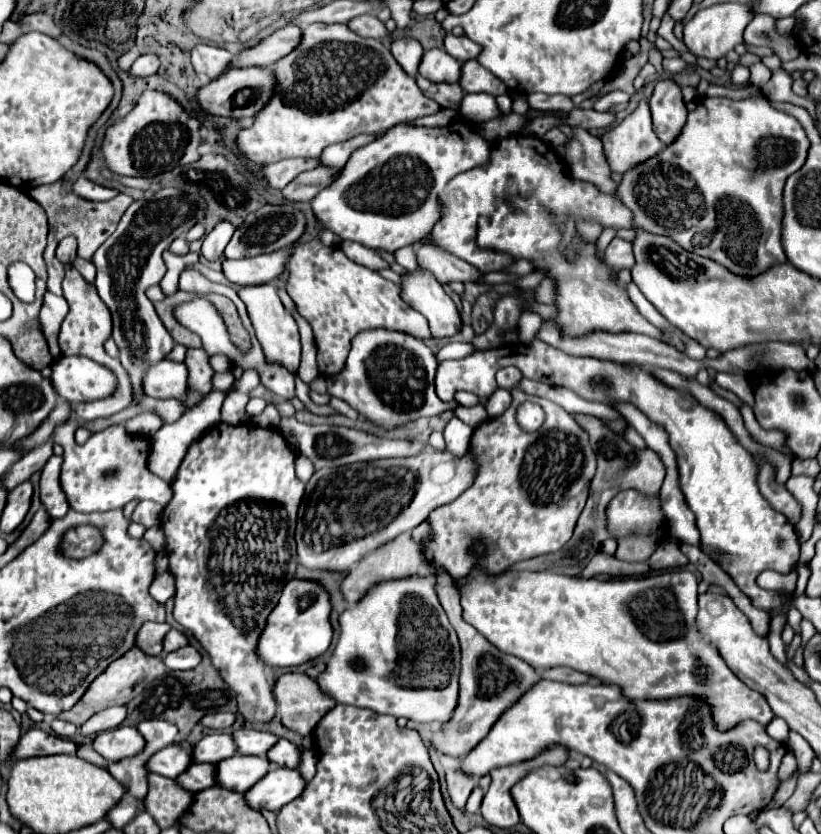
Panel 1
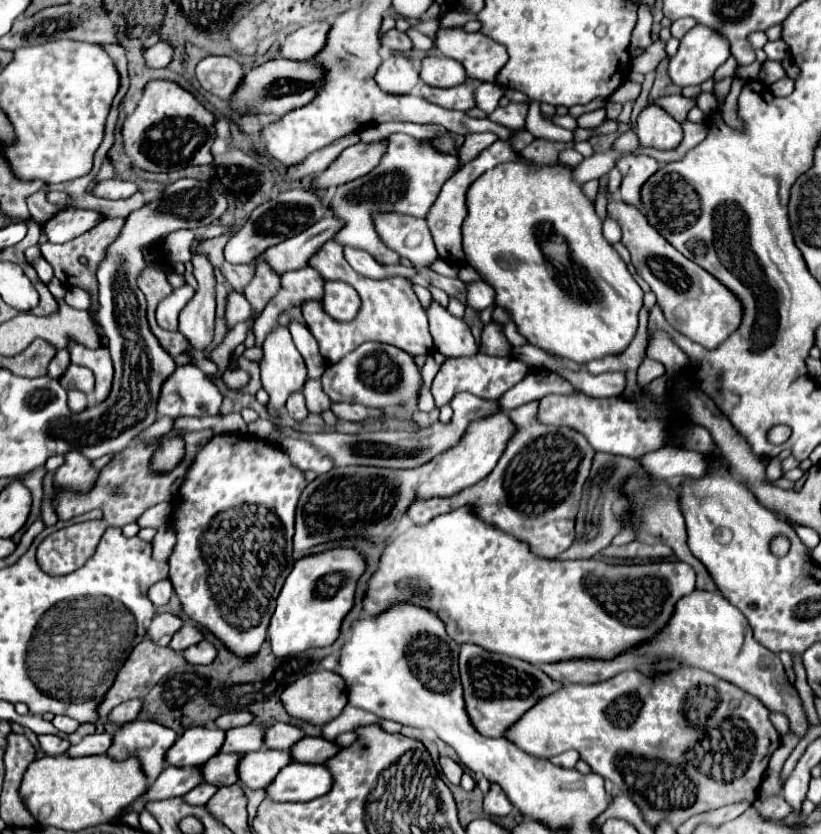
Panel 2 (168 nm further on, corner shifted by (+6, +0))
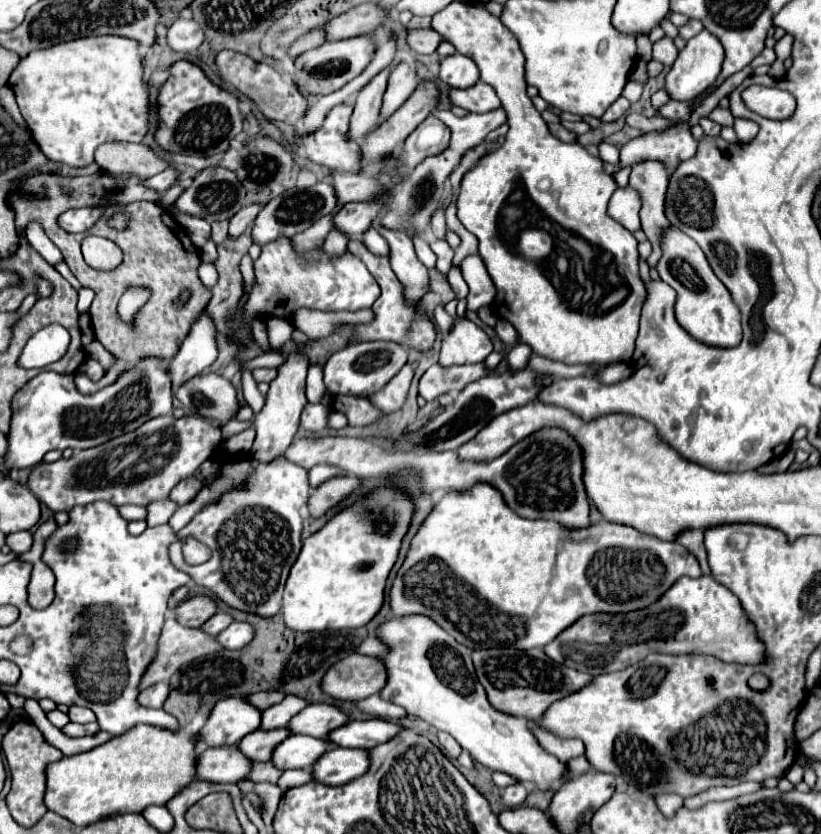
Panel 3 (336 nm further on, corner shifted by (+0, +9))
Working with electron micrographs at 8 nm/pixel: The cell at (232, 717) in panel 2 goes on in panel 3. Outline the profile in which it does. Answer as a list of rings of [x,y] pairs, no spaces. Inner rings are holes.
[[[259,692],[259,694],[249,696],[249,702],[251,702],[255,708],[265,710],[265,708],[269,708],[269,706],[279,704],[283,698],[285,698],[285,694],[281,694],[281,692]]]

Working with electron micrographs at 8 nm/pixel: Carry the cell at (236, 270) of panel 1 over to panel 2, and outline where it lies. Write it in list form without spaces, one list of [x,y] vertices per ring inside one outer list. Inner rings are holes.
[[[327,215],[311,225],[311,229],[307,229],[305,233],[299,233],[297,237],[271,247],[261,259],[265,259],[279,275],[283,275],[285,271],[301,269],[327,241],[335,237],[339,229],[343,229],[343,219]]]

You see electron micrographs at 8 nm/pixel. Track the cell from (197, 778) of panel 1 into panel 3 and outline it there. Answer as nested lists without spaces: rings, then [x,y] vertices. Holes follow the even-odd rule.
[[[277,728],[277,730],[255,730],[249,736],[245,736],[237,748],[241,748],[241,752],[245,752],[245,756],[249,756],[253,762],[267,762],[271,758],[273,748],[283,742],[289,736],[287,728]]]

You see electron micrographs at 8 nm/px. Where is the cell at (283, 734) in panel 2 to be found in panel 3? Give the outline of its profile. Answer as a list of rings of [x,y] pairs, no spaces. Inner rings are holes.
[[[309,704],[309,708],[303,708],[297,716],[293,716],[287,728],[295,734],[309,734],[313,738],[325,738],[327,732],[347,724],[347,720],[349,720],[347,714],[335,706]]]

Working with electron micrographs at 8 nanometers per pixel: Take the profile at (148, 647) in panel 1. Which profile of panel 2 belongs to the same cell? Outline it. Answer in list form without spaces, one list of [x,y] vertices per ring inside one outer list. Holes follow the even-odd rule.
[[[161,613],[161,615],[155,615],[147,635],[157,643],[157,645],[169,645],[171,637],[183,627],[183,619],[177,617],[177,615],[171,615],[171,613]]]

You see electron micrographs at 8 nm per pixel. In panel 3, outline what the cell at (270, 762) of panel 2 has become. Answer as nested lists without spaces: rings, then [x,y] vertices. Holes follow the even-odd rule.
[[[293,734],[287,736],[285,742],[281,742],[271,756],[271,762],[279,770],[291,770],[291,768],[309,768],[321,752],[325,752],[329,742],[325,738],[313,738],[313,736],[301,736]]]

